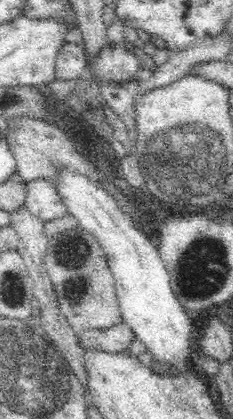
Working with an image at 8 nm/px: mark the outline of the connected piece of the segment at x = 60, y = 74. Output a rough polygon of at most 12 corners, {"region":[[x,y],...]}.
{"region":[[67,42],[58,50],[55,77],[87,76],[84,45]]}

